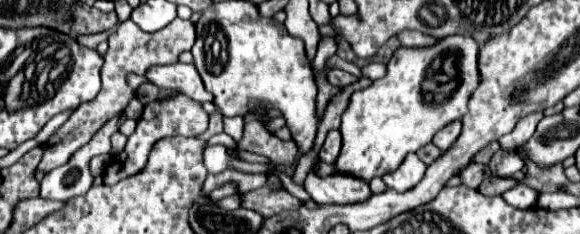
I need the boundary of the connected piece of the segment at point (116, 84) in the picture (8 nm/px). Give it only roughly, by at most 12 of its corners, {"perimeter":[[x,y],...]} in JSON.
{"perimeter":[[133,20],[109,36],[101,92],[43,144],[37,170],[63,166],[135,90],[129,74],[175,64],[195,44],[191,20],[153,34]]}

